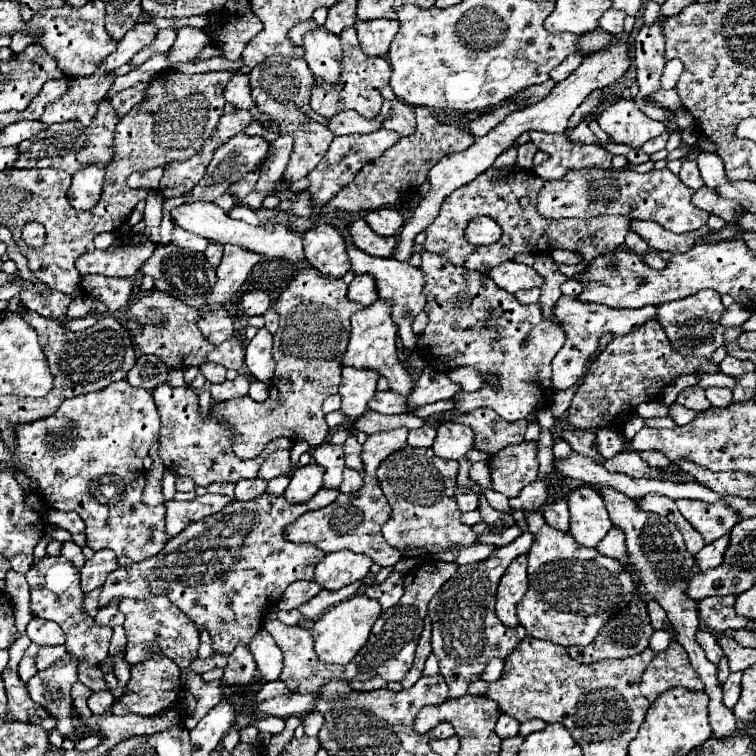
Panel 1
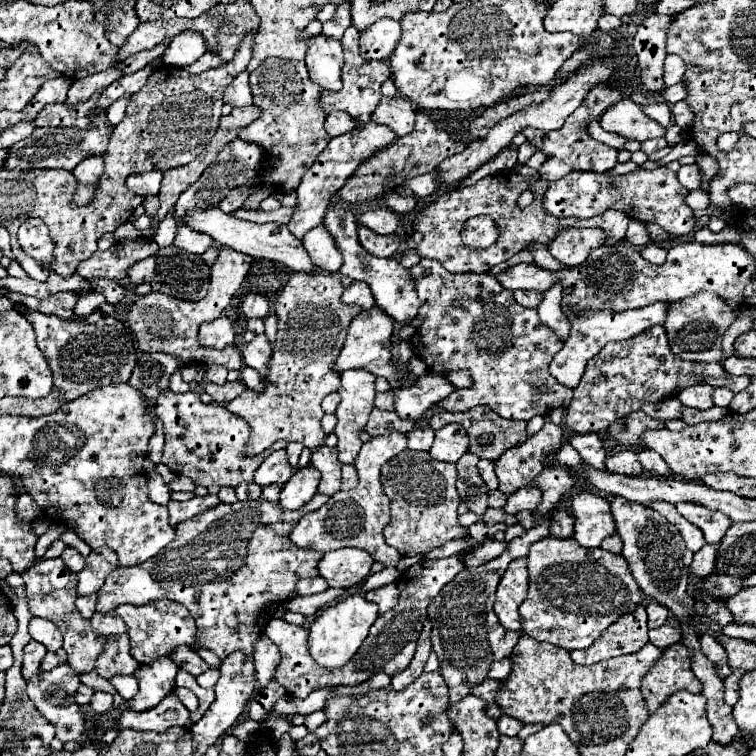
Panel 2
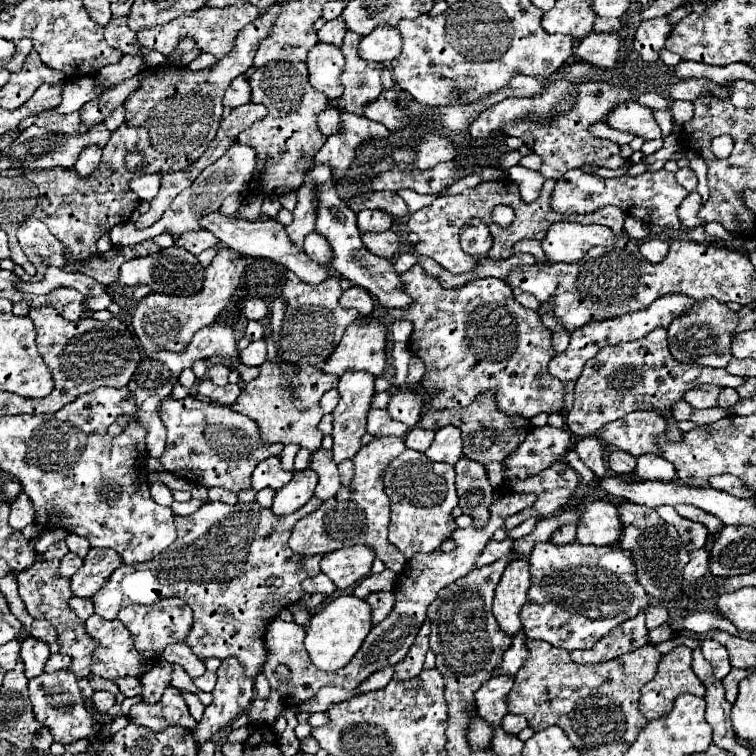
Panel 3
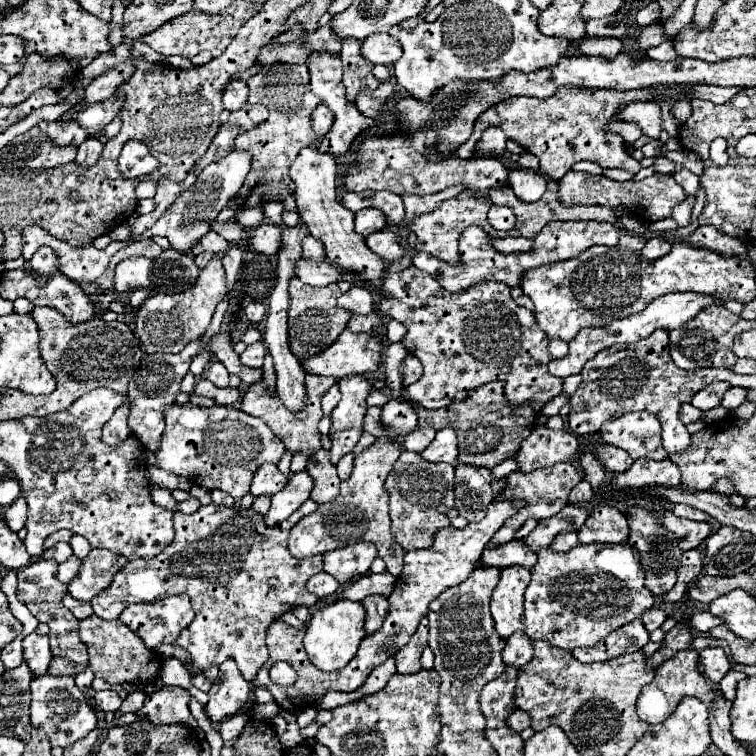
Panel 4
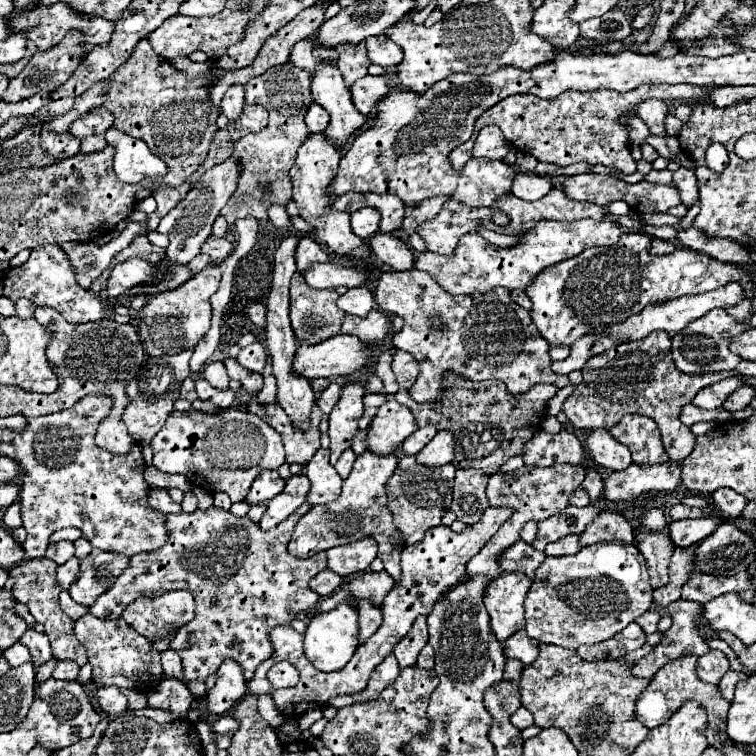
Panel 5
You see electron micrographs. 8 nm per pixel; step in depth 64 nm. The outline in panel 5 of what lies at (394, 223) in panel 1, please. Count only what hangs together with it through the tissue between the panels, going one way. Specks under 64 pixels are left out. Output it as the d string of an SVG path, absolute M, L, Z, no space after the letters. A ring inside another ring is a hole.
M360 208L352 212L352 230L360 238L368 238L370 234L378 232L380 212L376 208Z

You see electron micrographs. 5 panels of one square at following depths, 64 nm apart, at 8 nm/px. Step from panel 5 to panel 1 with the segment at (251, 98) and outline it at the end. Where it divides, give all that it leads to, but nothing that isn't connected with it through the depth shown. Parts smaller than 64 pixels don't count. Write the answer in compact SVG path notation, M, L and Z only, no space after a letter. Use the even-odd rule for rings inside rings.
M284 56L266 58L258 66L254 66L254 70L250 72L252 100L256 102L260 112L272 116L280 124L280 132L268 132L268 128L262 128L260 122L252 122L246 128L246 134L262 136L262 138L268 138L270 142L276 140L282 134L292 134L294 136L294 152L292 152L290 162L284 170L284 180L286 182L296 182L296 180L304 178L322 160L322 156L326 154L326 150L328 150L328 146L334 138L334 134L328 130L328 126L322 126L314 120L308 120L308 116L298 110L300 106L310 102L310 86L314 86L314 76L312 76L308 64L304 60L298 60L298 58L284 58ZM298 84L302 84L302 92L274 92L278 88L296 88Z

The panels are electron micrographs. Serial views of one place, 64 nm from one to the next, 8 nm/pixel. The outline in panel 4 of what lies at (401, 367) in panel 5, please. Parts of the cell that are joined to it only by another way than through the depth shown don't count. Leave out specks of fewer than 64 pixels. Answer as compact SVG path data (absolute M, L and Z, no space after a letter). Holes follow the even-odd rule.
M410 354L402 362L402 372L404 372L404 386L410 386L410 384L414 384L422 376L422 364L418 362L418 358L414 358Z

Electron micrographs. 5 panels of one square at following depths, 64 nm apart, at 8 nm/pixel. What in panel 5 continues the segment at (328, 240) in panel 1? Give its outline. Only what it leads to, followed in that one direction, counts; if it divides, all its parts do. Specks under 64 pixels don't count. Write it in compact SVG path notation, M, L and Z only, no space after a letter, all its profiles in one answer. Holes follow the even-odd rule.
M304 236L302 242L298 244L298 254L296 254L296 264L298 264L298 272L306 270L306 266L314 264L314 262L328 262L328 254L324 252L324 248L312 240L310 236Z

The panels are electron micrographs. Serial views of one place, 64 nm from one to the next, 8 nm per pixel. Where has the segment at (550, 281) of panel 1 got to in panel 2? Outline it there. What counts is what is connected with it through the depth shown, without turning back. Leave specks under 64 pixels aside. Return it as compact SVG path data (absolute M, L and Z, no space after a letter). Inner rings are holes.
M554 284L544 292L542 302L538 304L538 314L542 322L546 322L550 328L554 328L560 334L560 338L566 340L570 334L570 322L562 314L560 302L562 302L562 286Z

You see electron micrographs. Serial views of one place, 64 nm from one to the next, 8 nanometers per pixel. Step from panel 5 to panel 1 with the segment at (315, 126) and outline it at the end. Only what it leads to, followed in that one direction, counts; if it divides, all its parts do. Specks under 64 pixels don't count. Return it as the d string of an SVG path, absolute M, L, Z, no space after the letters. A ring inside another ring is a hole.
M350 110L350 112L342 112L342 114L336 114L334 118L330 118L330 124L328 128L332 130L334 136L342 136L342 134L370 134L370 132L376 132L382 128L382 118L364 118L360 116L358 112Z

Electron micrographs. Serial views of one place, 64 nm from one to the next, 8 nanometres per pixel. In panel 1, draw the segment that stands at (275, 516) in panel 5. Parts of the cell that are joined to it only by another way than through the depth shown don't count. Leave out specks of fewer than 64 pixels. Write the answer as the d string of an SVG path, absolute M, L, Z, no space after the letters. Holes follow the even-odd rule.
M318 464L300 466L290 476L290 484L286 488L286 496L290 502L306 502L322 488L322 468Z

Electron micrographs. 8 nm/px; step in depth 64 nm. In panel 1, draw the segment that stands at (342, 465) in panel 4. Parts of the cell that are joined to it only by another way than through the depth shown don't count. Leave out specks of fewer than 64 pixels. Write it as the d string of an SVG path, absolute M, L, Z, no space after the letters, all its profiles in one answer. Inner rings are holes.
M350 468L344 470L344 480L340 484L340 492L346 492L346 494L352 494L352 492L358 492L362 488L362 476Z

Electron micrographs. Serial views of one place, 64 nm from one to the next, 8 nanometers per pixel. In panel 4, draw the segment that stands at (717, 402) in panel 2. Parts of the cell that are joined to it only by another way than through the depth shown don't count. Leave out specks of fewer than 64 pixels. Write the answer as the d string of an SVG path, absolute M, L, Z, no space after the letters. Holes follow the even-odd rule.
M730 388L730 390L726 390L726 394L724 394L724 398L722 398L722 406L724 406L726 410L734 410L734 408L738 408L744 400L746 400L746 388Z

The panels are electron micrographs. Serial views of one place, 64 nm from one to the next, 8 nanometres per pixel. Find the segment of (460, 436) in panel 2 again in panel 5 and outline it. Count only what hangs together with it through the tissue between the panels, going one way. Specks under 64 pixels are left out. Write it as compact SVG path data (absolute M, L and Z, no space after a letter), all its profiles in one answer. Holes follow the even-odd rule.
M442 430L436 434L434 440L428 442L422 452L416 454L418 462L424 466L442 466L454 460L454 436L448 430Z

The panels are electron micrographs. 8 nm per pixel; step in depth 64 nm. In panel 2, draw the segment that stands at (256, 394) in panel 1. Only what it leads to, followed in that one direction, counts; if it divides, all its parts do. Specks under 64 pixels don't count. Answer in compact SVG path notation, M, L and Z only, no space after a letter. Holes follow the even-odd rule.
M246 368L246 376L244 376L242 380L244 380L244 384L246 384L250 390L254 390L256 394L264 388L264 386L262 386L262 378L258 378L258 376L254 374L254 370L250 370L250 368Z

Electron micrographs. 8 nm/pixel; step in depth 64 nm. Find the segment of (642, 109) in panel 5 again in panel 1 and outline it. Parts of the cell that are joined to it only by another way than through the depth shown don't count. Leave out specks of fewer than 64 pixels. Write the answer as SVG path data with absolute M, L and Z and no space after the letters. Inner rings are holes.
M618 100L596 116L600 128L616 144L628 144L640 148L644 142L660 136L666 128L662 122L648 118L634 100Z

